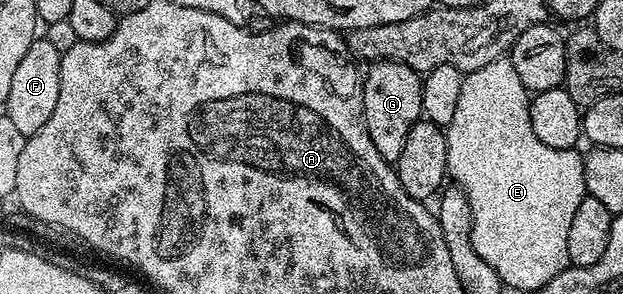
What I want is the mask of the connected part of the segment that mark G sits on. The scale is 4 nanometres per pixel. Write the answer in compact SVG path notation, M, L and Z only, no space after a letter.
M378 59L368 64L369 72L363 75L363 113L367 133L371 133L371 142L379 149L379 157L388 163L396 164L399 153L403 153L403 145L407 142L407 133L411 133L411 125L422 118L421 102L423 89L422 72L411 69L399 61Z

